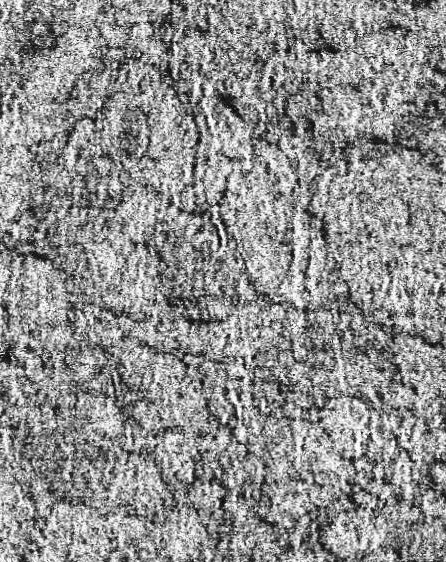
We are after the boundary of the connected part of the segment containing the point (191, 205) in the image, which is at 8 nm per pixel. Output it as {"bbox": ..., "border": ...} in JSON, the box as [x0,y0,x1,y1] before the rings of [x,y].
{"bbox":[169,187,201,215],"border":[[[185,187],[177,197],[169,199],[169,203],[171,203],[173,207],[179,207],[181,211],[187,211],[187,213],[193,213],[193,215],[199,215],[199,213],[201,213],[193,187]]]}

